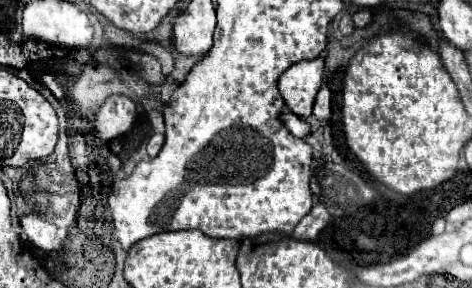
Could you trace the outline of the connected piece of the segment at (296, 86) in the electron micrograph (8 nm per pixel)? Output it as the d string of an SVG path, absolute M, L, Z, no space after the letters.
M318 57L288 67L278 79L278 89L288 109L302 119L312 115L312 105L322 85L322 73L324 73L324 59Z

